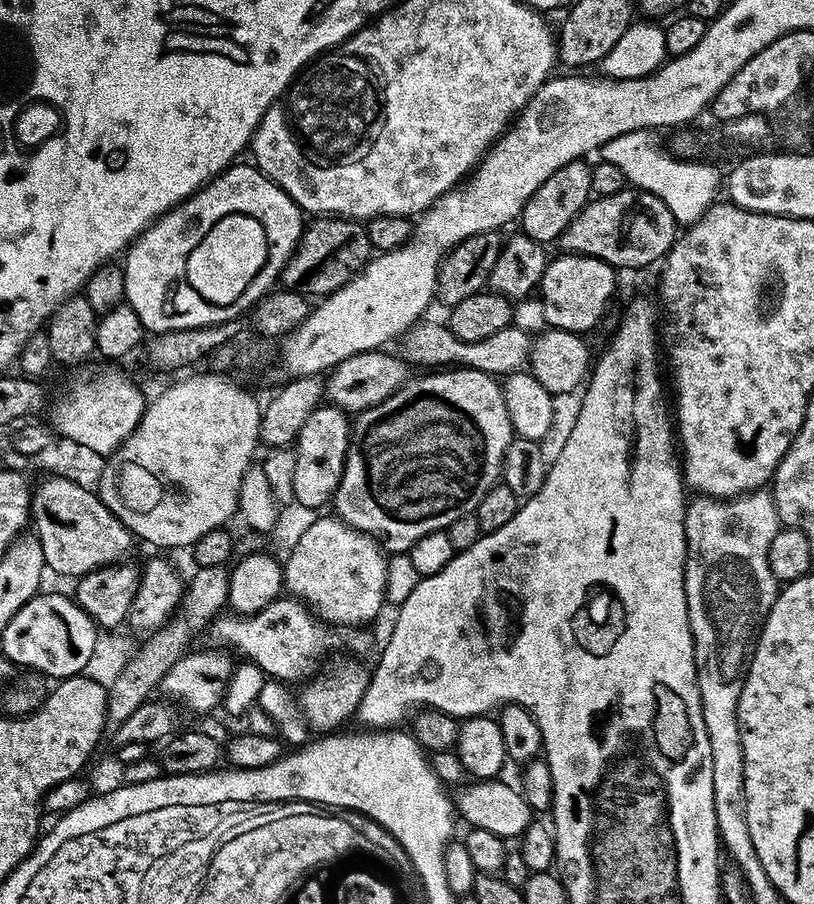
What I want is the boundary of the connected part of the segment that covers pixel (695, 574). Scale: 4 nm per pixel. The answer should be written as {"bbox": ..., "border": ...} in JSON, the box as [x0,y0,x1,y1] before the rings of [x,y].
{"bbox":[684,490,782,612],"border":[[[768,490],[746,492],[742,496],[734,496],[726,500],[717,500],[715,496],[695,497],[696,501],[689,503],[684,510],[684,529],[686,530],[686,558],[684,559],[684,593],[686,600],[692,600],[688,612],[700,612],[700,580],[704,580],[704,572],[708,572],[708,564],[716,560],[716,556],[744,556],[752,568],[756,568],[756,580],[760,580],[760,592],[764,592],[764,604],[772,608],[778,595],[778,582],[770,570],[768,551],[770,542],[782,527],[779,514],[776,513],[773,493]]]}

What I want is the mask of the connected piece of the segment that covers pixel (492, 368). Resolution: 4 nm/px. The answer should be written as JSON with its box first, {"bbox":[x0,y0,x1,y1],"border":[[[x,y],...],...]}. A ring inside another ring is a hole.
{"bbox":[402,322,533,378],"border":[[[417,322],[402,337],[402,343],[404,343],[402,356],[409,365],[425,364],[425,369],[428,370],[436,370],[448,365],[463,366],[491,372],[493,376],[503,378],[510,372],[521,371],[529,363],[532,354],[533,337],[527,336],[522,329],[516,327],[509,326],[498,330],[496,334],[490,335],[490,338],[483,338],[482,341],[468,342],[458,339],[447,323]]]}

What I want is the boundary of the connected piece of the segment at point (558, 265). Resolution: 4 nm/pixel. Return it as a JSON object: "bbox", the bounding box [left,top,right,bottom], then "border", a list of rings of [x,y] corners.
{"bbox":[538,254,617,334],"border":[[[557,254],[549,259],[542,274],[538,297],[544,303],[544,320],[548,328],[588,334],[599,322],[616,292],[617,269],[596,257]]]}

